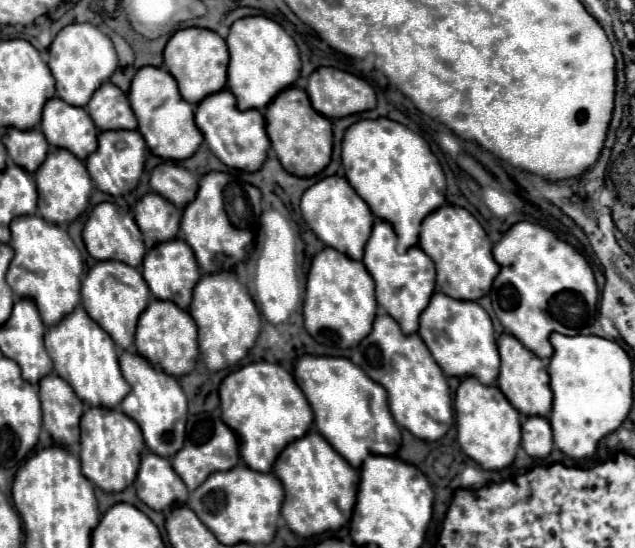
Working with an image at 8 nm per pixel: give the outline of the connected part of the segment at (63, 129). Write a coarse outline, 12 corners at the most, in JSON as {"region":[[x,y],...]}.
{"region":[[45,103],[41,131],[85,161],[99,129],[83,107]]}

